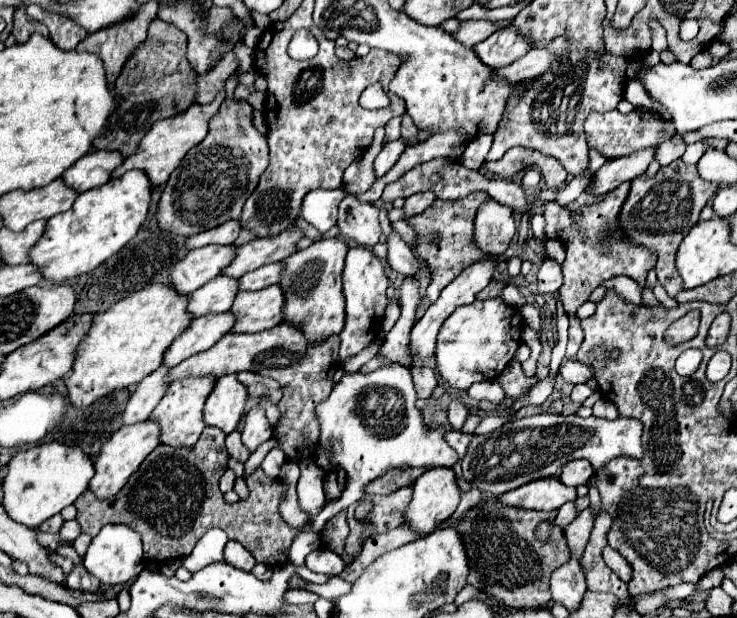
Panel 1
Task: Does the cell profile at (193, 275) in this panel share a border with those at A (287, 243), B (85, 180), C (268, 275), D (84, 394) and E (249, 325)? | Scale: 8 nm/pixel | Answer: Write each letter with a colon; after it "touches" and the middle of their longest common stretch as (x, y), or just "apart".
A: touches (229, 263)
B: apart
C: apart
D: touches (176, 291)
E: apart

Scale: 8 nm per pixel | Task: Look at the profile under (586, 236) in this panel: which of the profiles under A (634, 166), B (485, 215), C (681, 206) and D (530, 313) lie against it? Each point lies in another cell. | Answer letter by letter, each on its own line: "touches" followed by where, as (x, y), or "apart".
A: touches (619, 185)
B: apart
C: touches (627, 237)
D: apart

